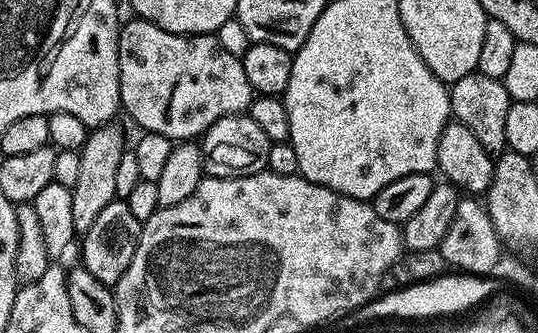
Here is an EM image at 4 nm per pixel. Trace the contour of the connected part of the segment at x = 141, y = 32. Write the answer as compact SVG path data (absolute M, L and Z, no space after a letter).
M140 17L130 20L130 23L122 22L117 32L120 110L124 114L126 111L141 126L142 132L159 133L174 141L193 141L204 135L215 121L248 112L255 92L251 81L247 81L241 56L227 53L227 49L219 45L216 34L180 35L159 29L159 25Z

